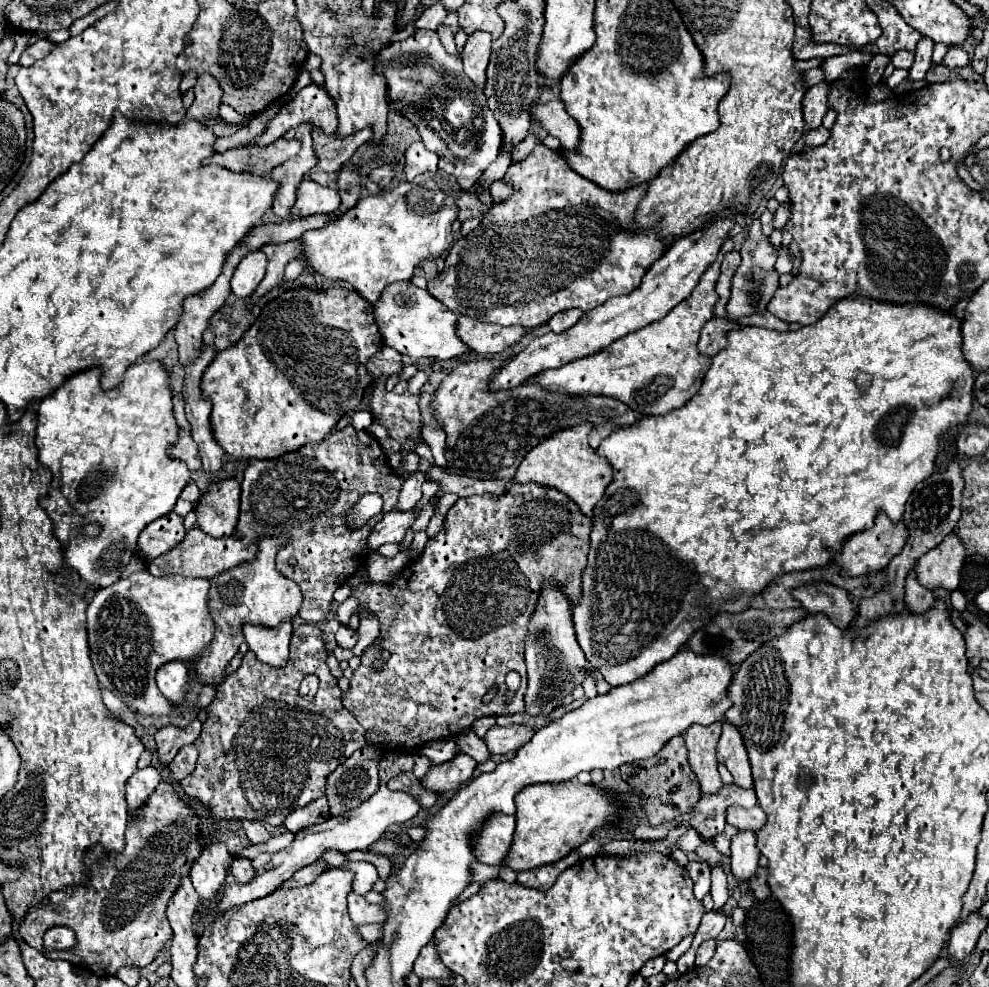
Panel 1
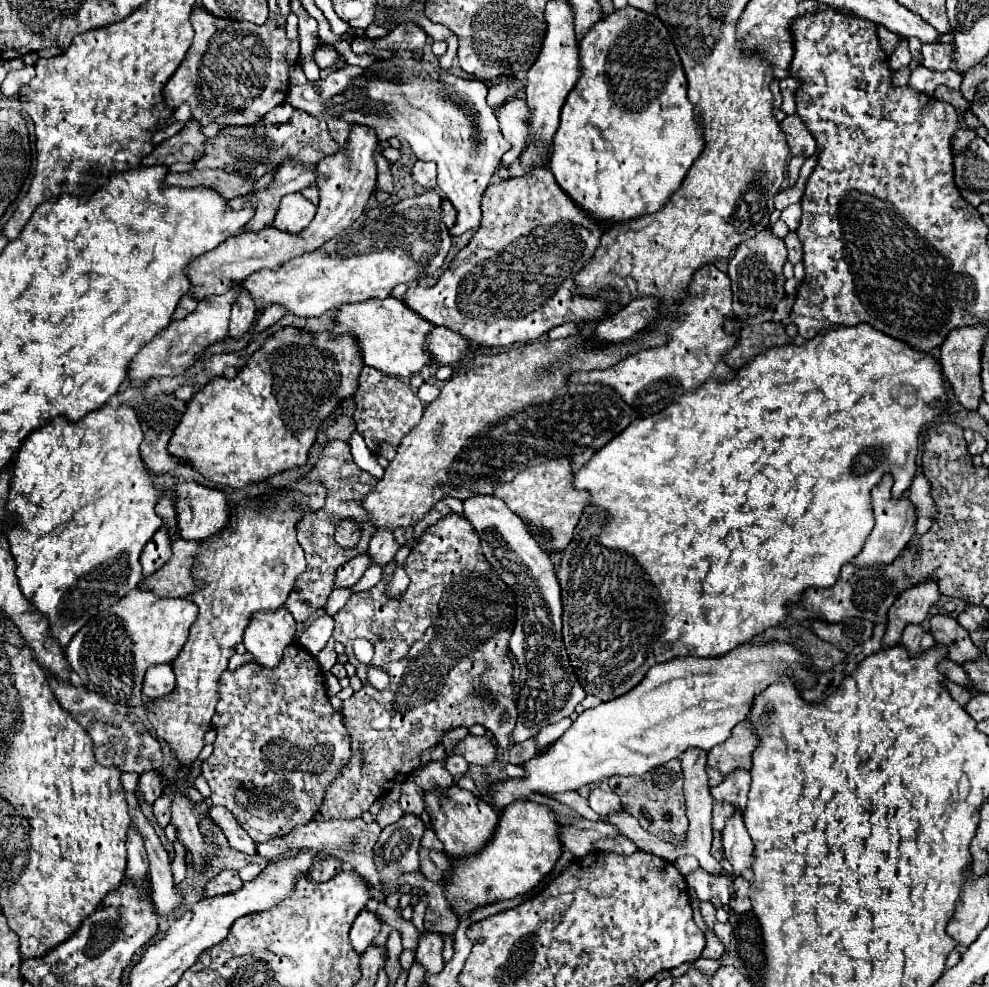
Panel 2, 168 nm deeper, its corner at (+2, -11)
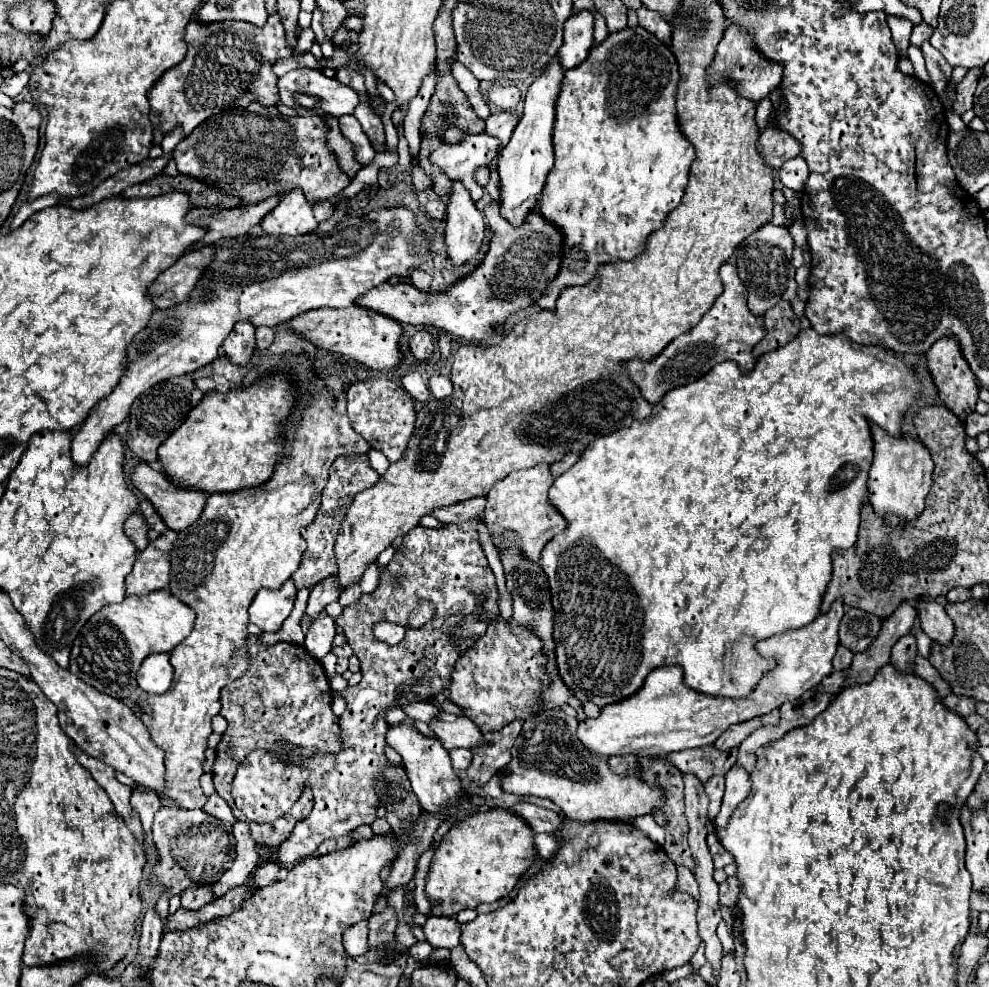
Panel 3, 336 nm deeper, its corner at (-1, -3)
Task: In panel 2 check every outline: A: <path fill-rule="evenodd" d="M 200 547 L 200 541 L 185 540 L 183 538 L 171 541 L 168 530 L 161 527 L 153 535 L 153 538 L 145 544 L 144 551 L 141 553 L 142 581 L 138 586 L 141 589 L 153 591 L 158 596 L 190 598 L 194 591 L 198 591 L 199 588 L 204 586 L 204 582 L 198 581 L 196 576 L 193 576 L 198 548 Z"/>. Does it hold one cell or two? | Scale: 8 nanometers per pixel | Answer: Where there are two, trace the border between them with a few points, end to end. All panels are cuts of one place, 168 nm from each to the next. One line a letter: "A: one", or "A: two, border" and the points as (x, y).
A: two, border (172, 541), (172, 554), (168, 560), (149, 576), (142, 578)

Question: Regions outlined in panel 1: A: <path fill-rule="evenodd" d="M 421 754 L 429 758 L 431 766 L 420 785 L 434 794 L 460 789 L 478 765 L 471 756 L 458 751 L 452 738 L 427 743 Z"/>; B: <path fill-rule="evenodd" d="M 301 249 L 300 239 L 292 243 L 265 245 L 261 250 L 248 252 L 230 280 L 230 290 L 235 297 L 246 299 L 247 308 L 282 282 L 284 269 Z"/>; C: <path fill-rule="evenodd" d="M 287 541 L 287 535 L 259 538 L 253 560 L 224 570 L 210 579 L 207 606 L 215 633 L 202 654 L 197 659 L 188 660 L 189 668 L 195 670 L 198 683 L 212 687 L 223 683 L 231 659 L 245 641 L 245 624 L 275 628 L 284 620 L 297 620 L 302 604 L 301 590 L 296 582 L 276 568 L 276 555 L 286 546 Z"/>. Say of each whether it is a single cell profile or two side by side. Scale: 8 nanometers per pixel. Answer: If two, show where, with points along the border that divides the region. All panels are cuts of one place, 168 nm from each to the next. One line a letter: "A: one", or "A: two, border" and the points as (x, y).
A: two, border (458, 751), (449, 761), (431, 765)
B: two, border (261, 249), (266, 258), (264, 276), (252, 294), (246, 299)
C: one

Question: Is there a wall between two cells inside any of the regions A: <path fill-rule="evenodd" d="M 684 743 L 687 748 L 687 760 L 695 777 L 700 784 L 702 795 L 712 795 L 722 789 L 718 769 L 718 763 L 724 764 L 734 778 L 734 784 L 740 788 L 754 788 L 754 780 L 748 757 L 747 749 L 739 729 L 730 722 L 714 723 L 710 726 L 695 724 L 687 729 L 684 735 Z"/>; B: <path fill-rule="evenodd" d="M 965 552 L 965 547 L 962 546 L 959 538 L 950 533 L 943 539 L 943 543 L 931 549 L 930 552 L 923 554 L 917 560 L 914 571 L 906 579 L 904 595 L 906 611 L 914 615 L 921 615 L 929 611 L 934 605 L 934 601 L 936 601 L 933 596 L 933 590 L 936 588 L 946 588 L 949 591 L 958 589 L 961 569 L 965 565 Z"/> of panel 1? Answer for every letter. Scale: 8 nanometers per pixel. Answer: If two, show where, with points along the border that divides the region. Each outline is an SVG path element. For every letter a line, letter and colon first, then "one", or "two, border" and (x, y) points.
A: two, border (722, 723), (720, 735), (715, 744), (715, 757), (718, 762)
B: two, border (914, 571), (916, 581), (932, 591)

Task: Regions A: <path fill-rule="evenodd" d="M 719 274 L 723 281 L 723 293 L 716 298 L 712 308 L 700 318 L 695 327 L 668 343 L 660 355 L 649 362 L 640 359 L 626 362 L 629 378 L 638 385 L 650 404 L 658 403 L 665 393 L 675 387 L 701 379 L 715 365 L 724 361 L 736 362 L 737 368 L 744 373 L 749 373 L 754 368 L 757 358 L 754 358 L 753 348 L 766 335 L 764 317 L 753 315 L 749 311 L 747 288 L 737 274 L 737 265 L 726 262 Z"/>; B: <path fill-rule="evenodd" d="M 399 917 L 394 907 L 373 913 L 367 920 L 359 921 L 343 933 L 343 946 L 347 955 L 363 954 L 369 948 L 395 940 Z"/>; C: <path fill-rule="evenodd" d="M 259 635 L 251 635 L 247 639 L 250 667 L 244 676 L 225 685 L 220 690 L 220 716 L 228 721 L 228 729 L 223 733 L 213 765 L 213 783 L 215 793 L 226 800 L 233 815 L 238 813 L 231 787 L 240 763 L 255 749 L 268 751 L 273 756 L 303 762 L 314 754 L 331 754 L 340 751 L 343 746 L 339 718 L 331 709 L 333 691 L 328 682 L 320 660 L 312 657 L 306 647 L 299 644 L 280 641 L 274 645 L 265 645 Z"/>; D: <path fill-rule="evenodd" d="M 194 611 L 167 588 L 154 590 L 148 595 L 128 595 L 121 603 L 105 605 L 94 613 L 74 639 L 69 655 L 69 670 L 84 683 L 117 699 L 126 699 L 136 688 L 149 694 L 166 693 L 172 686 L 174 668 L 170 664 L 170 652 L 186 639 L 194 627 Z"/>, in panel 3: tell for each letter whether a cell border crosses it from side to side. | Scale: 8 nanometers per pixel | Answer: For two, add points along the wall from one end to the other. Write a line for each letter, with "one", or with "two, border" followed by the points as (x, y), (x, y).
A: one
B: two, border (367, 920), (367, 944), (369, 947)
C: one
D: two, border (169, 652), (150, 653), (143, 660), (136, 673), (136, 683), (139, 687)

